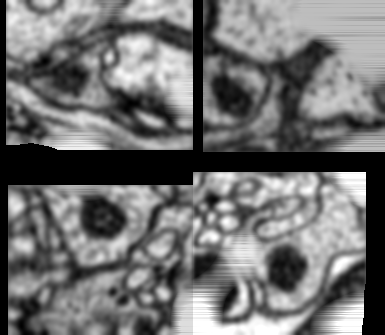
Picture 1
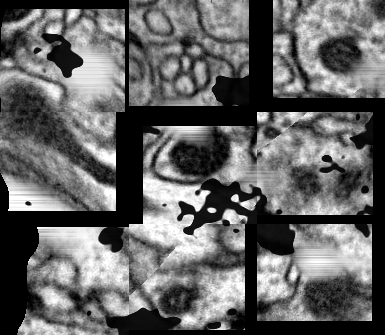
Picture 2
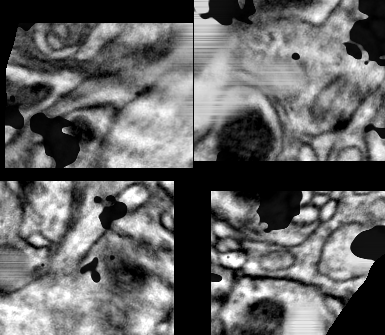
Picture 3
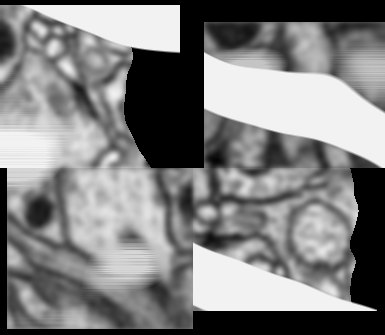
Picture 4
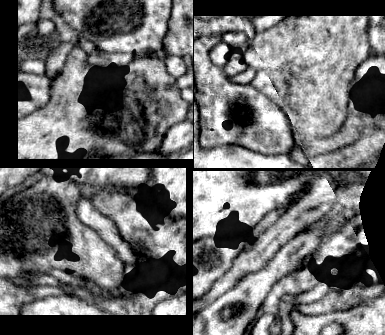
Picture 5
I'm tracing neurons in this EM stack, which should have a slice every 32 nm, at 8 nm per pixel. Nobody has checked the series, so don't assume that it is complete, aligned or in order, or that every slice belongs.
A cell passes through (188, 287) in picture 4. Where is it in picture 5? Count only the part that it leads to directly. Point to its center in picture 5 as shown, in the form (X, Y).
(310, 55)

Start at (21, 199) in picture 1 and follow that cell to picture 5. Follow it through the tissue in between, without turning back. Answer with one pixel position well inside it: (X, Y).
(25, 10)

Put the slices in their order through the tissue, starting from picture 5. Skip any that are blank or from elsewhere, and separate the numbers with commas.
5, 4, 3, 2, 1

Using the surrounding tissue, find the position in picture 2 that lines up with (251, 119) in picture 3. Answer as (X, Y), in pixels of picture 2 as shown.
(183, 154)

